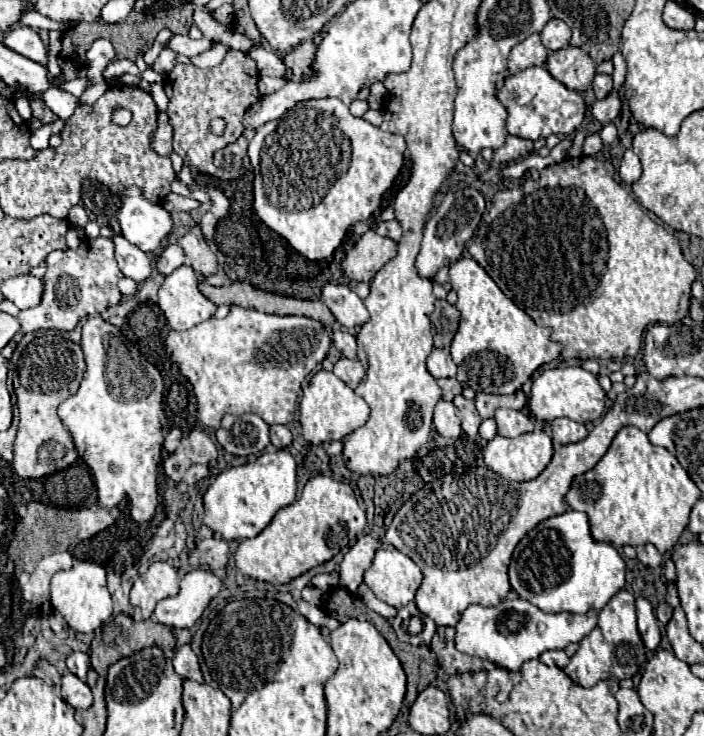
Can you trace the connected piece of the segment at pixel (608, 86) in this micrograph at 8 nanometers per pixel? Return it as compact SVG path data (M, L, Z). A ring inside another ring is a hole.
M596 73L594 81L592 81L592 89L596 93L596 99L604 99L612 91L612 77Z

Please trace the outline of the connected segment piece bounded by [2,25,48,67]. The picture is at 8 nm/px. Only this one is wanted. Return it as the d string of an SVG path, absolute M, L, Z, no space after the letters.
M22 25L12 27L4 35L2 43L8 49L12 49L12 51L16 51L16 53L20 53L20 55L44 65L44 67L48 65L48 51L46 51L40 35L34 29L30 29L30 27L22 27Z

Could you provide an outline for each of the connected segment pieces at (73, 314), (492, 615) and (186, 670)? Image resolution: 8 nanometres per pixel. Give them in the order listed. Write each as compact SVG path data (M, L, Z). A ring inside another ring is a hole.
M98 237L82 241L80 247L66 251L52 251L46 257L46 275L44 275L44 297L38 307L21 310L18 314L22 335L37 330L56 330L70 332L80 319L90 313L102 313L108 307L120 303L122 295L118 291L118 281L124 277L114 259L114 243L110 239Z
M512 599L512 601L502 601L496 607L482 607L482 605L470 605L458 625L456 625L456 637L454 637L454 645L458 651L472 655L472 657L482 657L484 661L490 661L498 667L504 667L508 671L518 671L522 667L522 663L530 661L530 659L538 659L544 651L552 651L552 649L564 649L568 643L574 641L582 641L584 635L588 635L594 627L596 627L596 619L598 619L598 611L590 611L586 615L574 615L574 613L542 613L538 607L534 607L532 603L528 603L526 599ZM508 611L516 611L520 615L526 617L524 625L518 631L510 631L504 625L500 625L498 617L502 613Z
M182 645L182 647L176 651L176 655L174 655L172 661L174 661L176 673L182 673L184 677L186 677L186 675L194 675L192 679L196 679L196 681L202 683L202 673L200 673L200 669L198 669L198 659L196 659L194 651L190 649L190 645Z

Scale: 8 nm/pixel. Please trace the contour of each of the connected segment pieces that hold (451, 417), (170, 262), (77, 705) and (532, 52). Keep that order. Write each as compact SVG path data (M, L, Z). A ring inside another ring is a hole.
M440 399L436 409L434 409L434 429L442 435L442 437L454 437L458 439L462 433L460 427L460 413L454 407L454 403Z
M171 244L168 245L168 247L162 251L162 255L158 257L156 269L158 269L158 273L162 273L162 275L170 275L176 267L184 265L184 261L186 261L184 251L182 251L177 244Z
M74 673L62 675L62 697L66 703L70 703L74 709L88 709L94 701L90 687L80 681Z
M532 33L526 41L518 43L512 51L510 51L510 57L508 57L508 71L510 73L518 73L526 67L532 67L532 65L544 65L548 57L548 51L546 47L542 45L540 41L540 35L538 33Z

